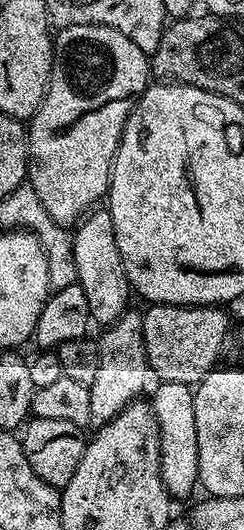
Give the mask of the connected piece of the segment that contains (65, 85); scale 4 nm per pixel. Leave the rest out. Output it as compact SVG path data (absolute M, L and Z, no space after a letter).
M68 25L58 30L53 41L47 93L27 125L27 181L59 226L74 226L81 215L98 206L102 197L104 200L111 184L111 165L119 150L127 116L139 96L147 90L147 73L149 77L148 54L143 53L133 39L121 35L121 31L113 27Z

